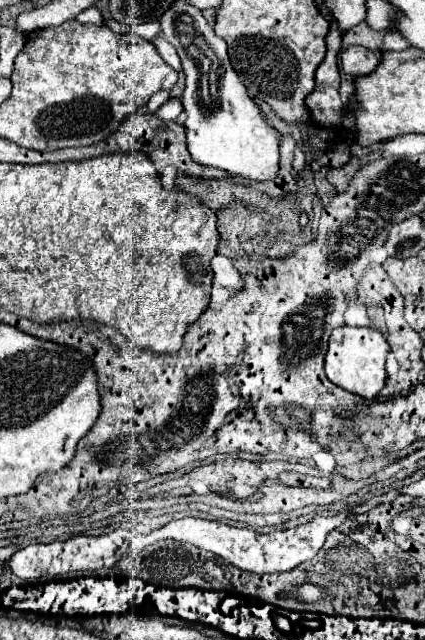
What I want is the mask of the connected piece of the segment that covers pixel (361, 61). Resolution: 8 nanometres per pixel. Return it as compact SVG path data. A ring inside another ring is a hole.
M359 45L345 49L339 57L341 57L341 69L353 77L369 75L379 65L377 55L373 51L367 51L365 47L359 47Z

